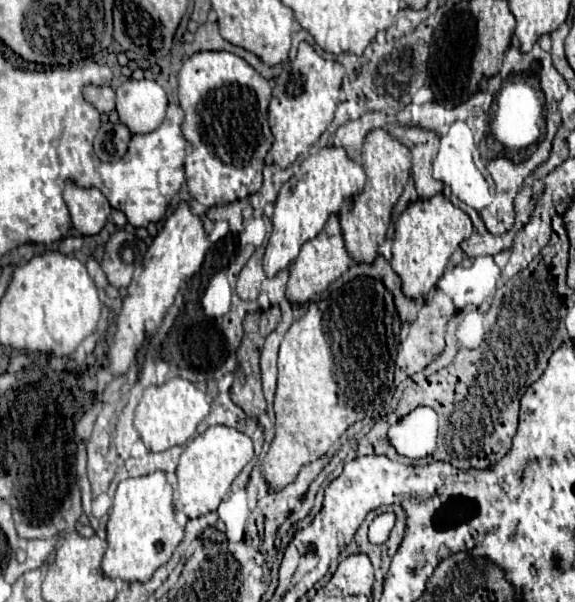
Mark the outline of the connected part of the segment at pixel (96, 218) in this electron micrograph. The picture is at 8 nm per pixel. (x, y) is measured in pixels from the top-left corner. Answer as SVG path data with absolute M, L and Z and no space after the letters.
M69 181L63 199L69 207L73 227L81 235L97 235L111 215L111 205L99 189L83 189Z

